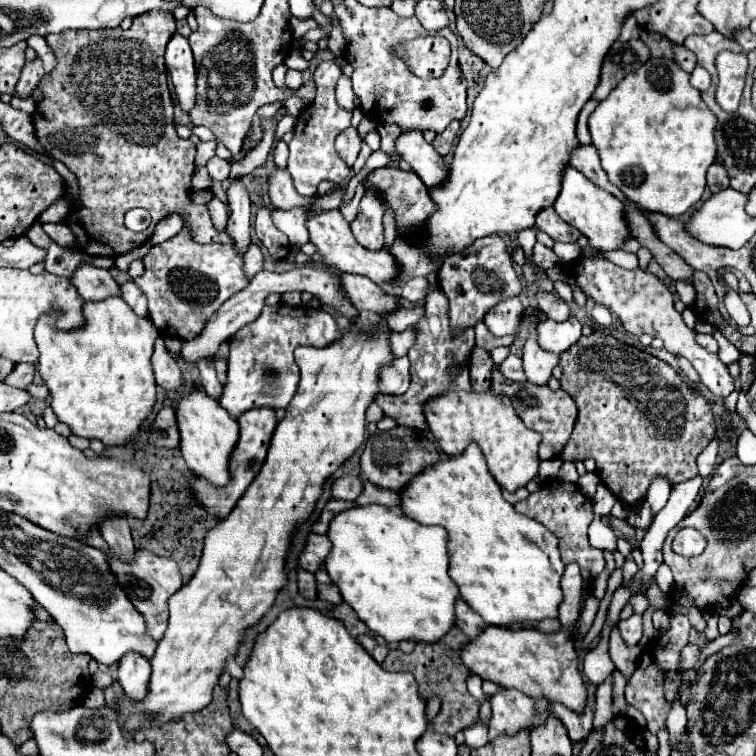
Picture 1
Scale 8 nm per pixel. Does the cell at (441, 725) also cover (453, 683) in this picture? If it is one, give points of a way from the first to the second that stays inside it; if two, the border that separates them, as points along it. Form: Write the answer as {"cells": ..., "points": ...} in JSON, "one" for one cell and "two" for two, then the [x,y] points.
{"cells":"one","points":[[447,704]]}

